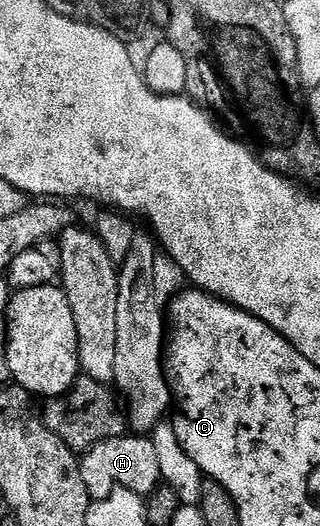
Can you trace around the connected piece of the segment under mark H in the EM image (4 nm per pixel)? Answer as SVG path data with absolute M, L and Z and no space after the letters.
M129 434L98 442L98 446L83 453L80 473L93 501L105 500L116 488L125 488L141 498L147 498L162 484L158 470L158 454L154 450L154 442L147 435Z

